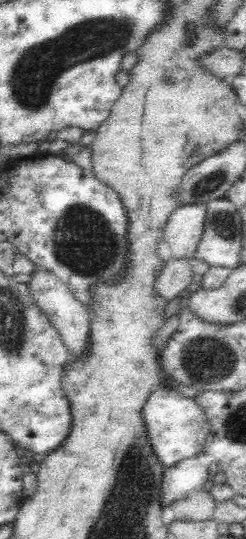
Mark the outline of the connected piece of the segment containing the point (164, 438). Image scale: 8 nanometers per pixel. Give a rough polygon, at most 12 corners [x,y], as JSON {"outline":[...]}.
{"outline":[[154,385],[139,419],[163,468],[201,456],[207,417]]}

